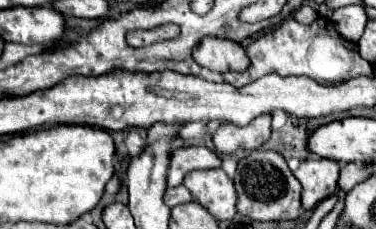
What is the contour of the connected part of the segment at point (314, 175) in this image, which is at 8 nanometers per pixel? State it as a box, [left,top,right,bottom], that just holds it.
[295,159,339,209]

